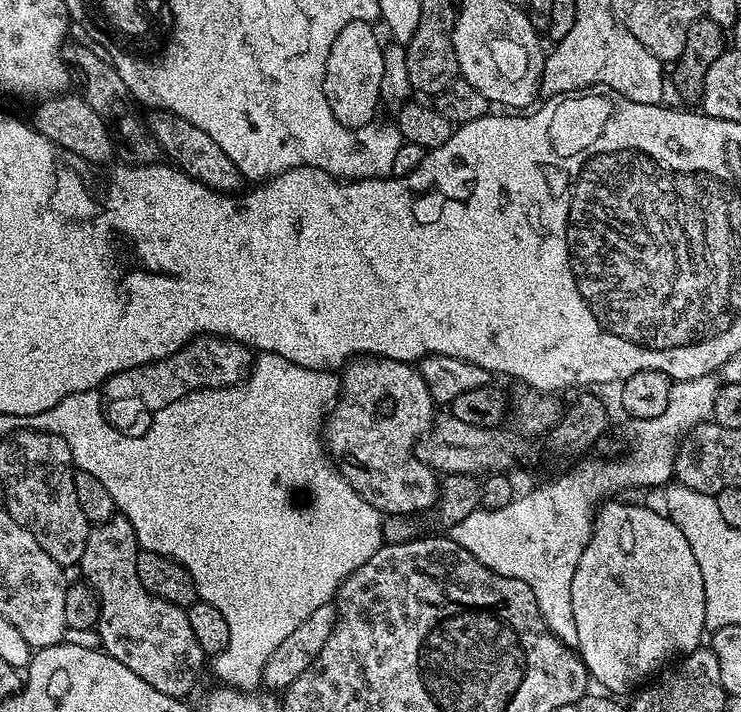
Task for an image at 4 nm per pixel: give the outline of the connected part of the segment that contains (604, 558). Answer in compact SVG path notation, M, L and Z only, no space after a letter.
M624 502L624 512L612 512L612 516L599 516L604 524L595 523L592 536L588 539L586 550L582 550L582 558L574 570L574 582L570 586L570 598L574 610L574 626L578 630L578 642L575 647L578 655L588 668L589 677L602 684L607 693L614 696L624 694L638 687L650 674L660 669L662 664L674 657L685 656L699 648L702 634L706 631L705 622L705 586L702 582L702 570L698 570L698 558L694 558L694 550L690 542L686 542L686 534L674 526L674 522L662 514L654 514L654 510L643 506L633 506Z

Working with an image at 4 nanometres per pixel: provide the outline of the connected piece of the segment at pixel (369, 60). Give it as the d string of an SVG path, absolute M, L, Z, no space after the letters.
M355 20L346 26L334 38L330 46L330 54L324 67L324 93L326 102L330 102L330 110L339 124L347 129L356 129L373 123L377 119L376 107L381 107L380 87L382 86L383 56L382 41L376 37L376 32L367 20Z

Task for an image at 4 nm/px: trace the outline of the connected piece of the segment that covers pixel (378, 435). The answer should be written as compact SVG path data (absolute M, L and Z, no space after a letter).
M383 358L361 360L364 360L361 364L352 362L347 365L343 373L345 376L342 376L342 395L327 413L322 428L330 459L344 481L380 513L388 515L389 512L392 518L404 518L400 516L408 516L411 512L427 513L436 503L438 480L436 484L433 469L420 461L414 451L418 437L429 431L428 422L432 418L432 408L434 409L434 401L426 382L411 363Z

